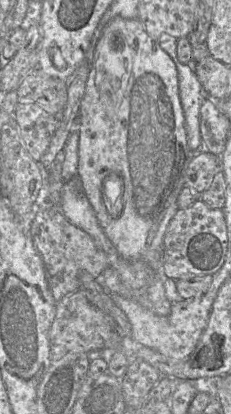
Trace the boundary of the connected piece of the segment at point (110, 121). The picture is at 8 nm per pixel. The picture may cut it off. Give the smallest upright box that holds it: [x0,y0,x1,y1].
[78,16,194,269]

